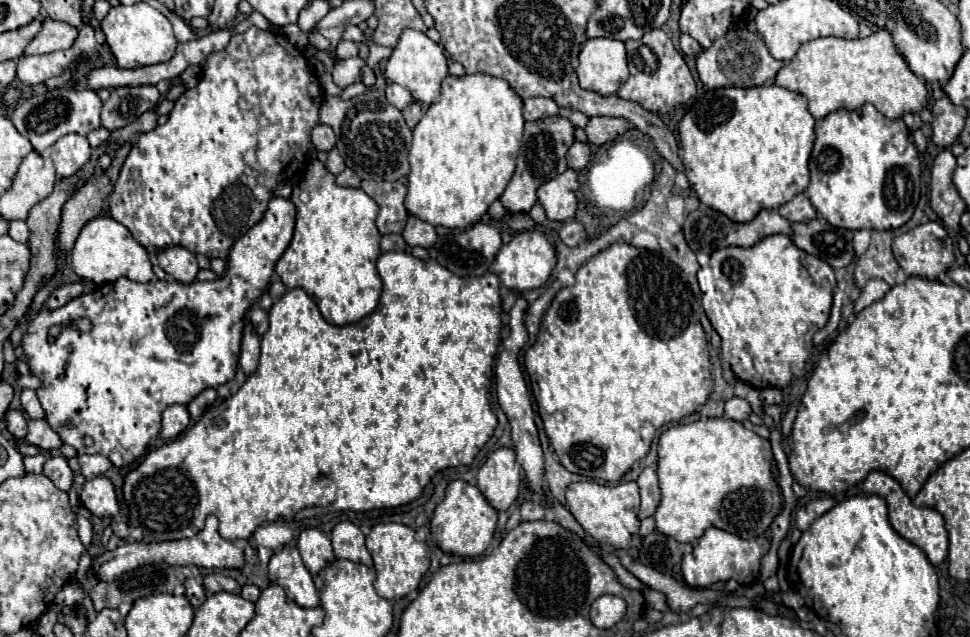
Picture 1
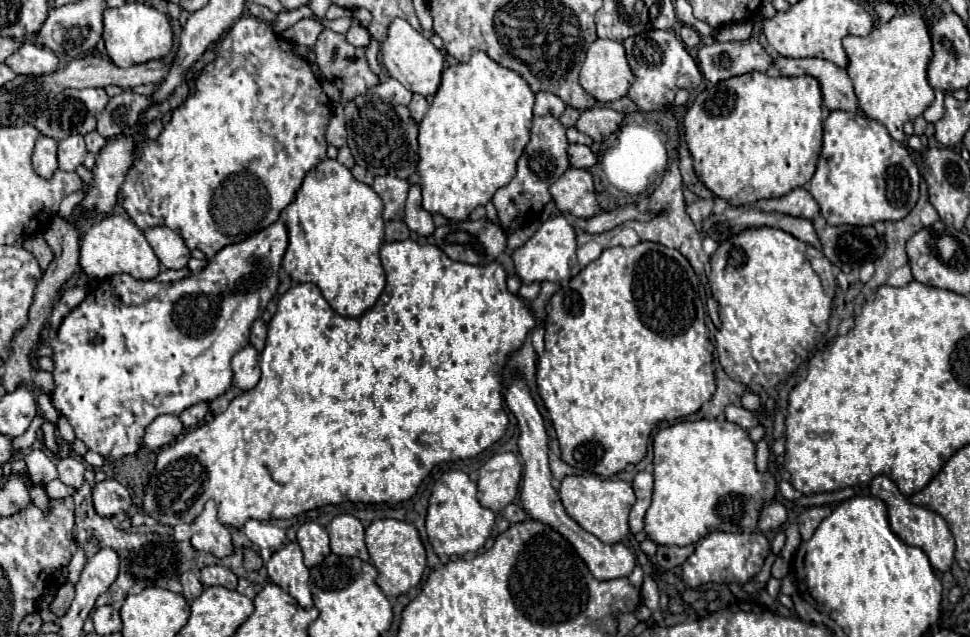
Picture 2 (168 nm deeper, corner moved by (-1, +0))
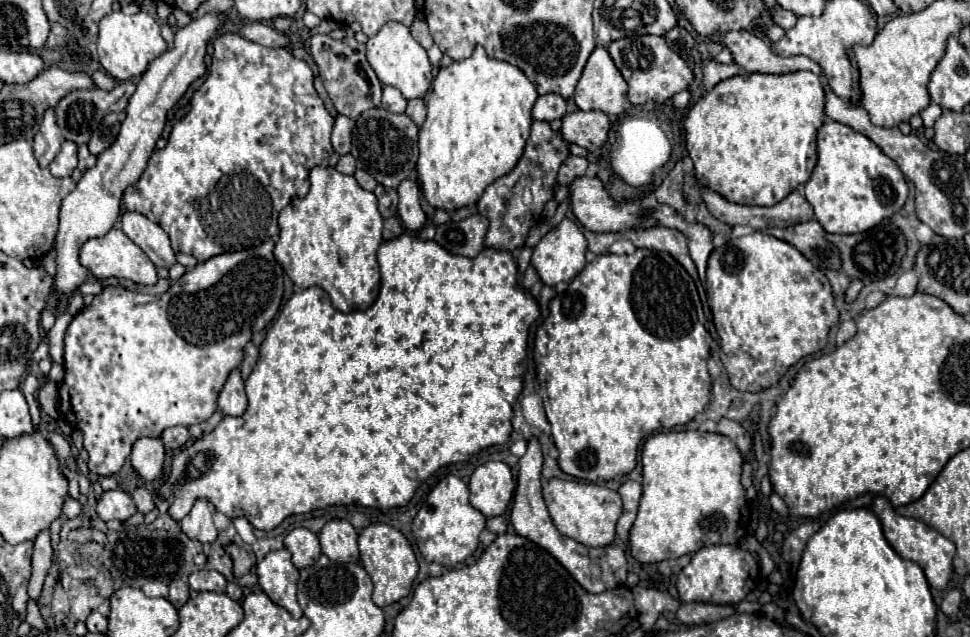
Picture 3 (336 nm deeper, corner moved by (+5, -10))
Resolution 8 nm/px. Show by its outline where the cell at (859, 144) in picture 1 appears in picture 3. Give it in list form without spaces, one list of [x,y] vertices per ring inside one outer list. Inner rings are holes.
[[[826,122],[818,130],[818,164],[806,182],[806,200],[814,208],[816,220],[830,234],[858,234],[880,224],[880,220],[896,214],[908,196],[908,184],[900,168],[864,134],[840,122]]]

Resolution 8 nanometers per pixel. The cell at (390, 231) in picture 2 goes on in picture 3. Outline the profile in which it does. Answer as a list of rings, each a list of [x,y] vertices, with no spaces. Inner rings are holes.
[[[386,218],[384,220],[384,232],[382,232],[384,240],[392,240],[392,238],[400,236],[402,232],[404,232],[404,228],[402,228],[402,222],[398,218]]]

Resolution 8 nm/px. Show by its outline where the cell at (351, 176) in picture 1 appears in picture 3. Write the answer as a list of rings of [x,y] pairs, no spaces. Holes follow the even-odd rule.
[[[356,170],[356,172],[354,172],[354,178],[358,180],[358,184],[360,184],[364,190],[374,190],[374,188],[376,188],[376,180],[374,180],[368,172],[364,172],[364,170]]]

